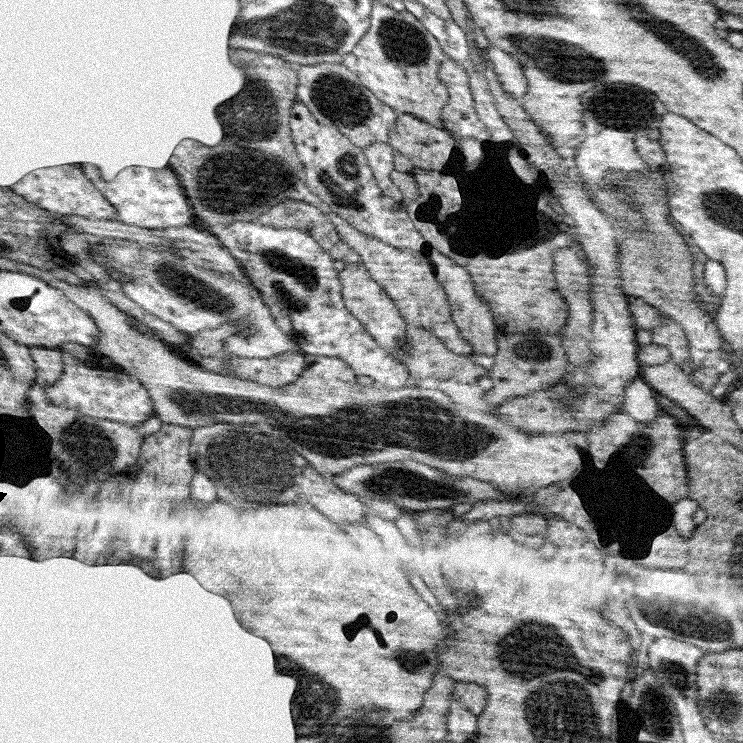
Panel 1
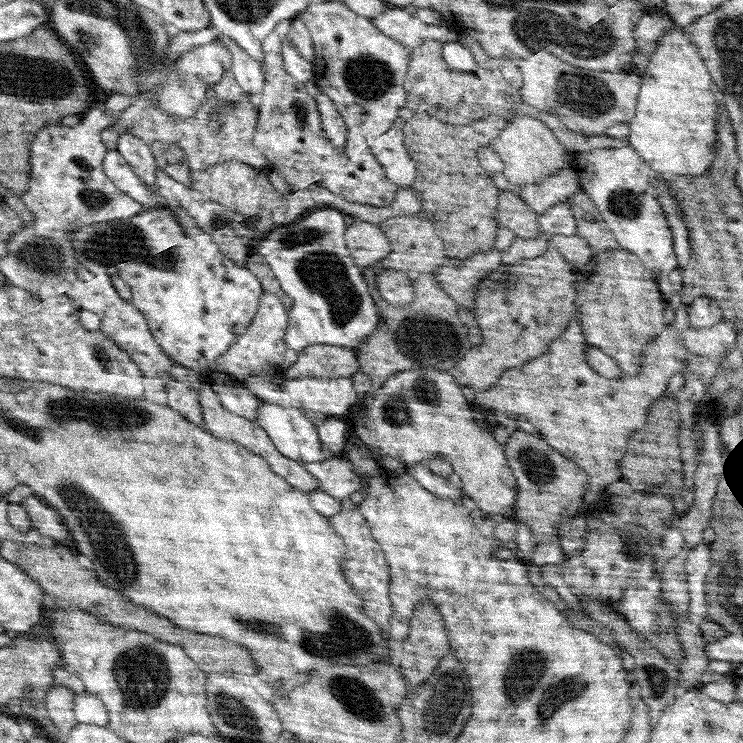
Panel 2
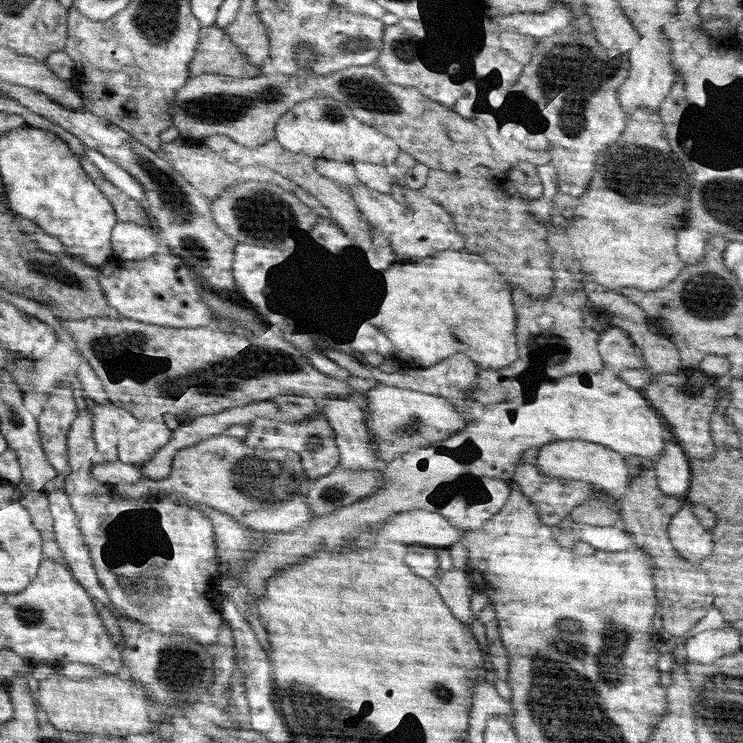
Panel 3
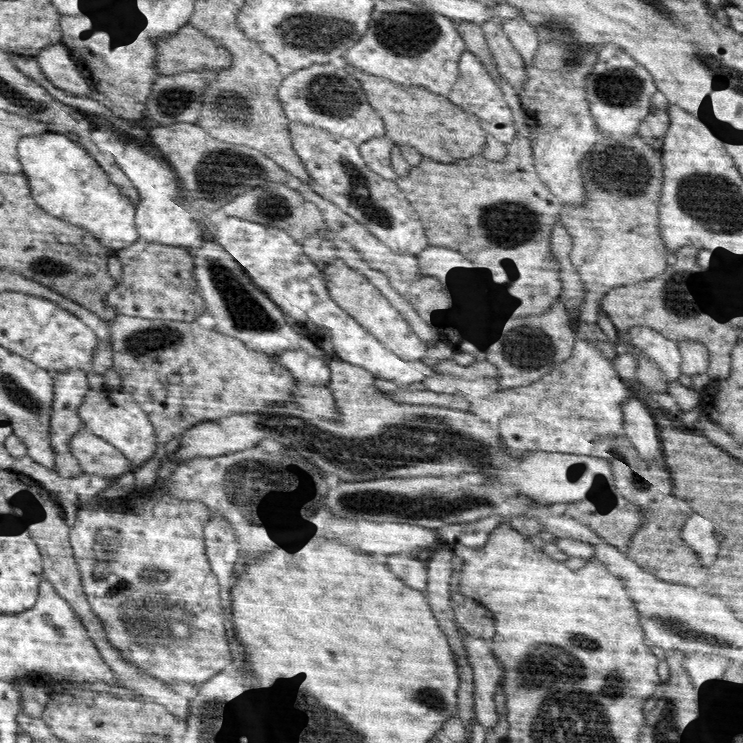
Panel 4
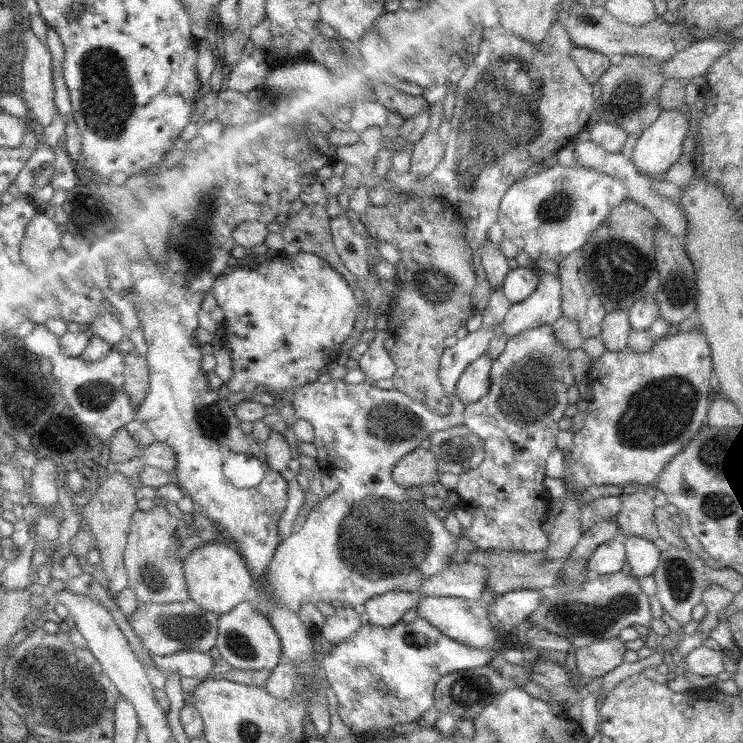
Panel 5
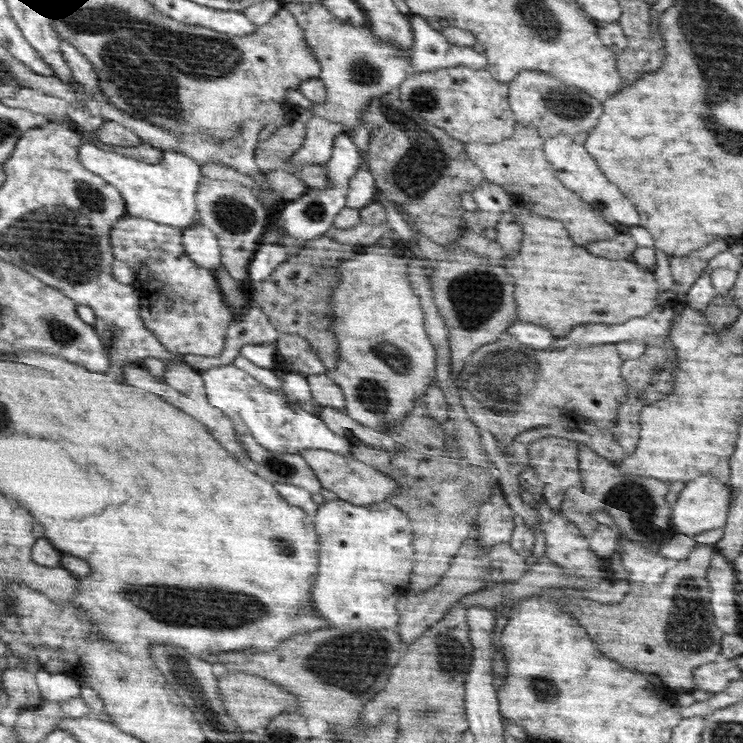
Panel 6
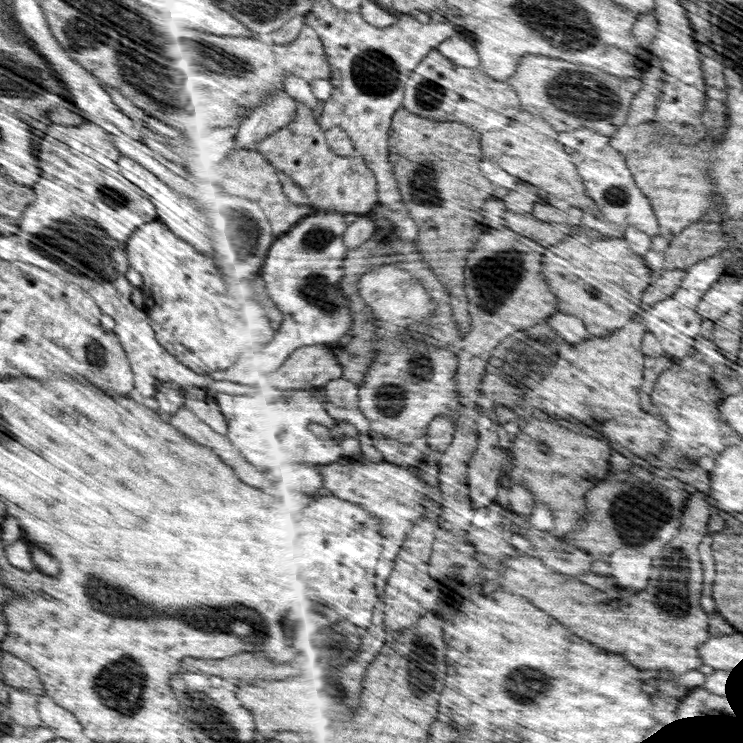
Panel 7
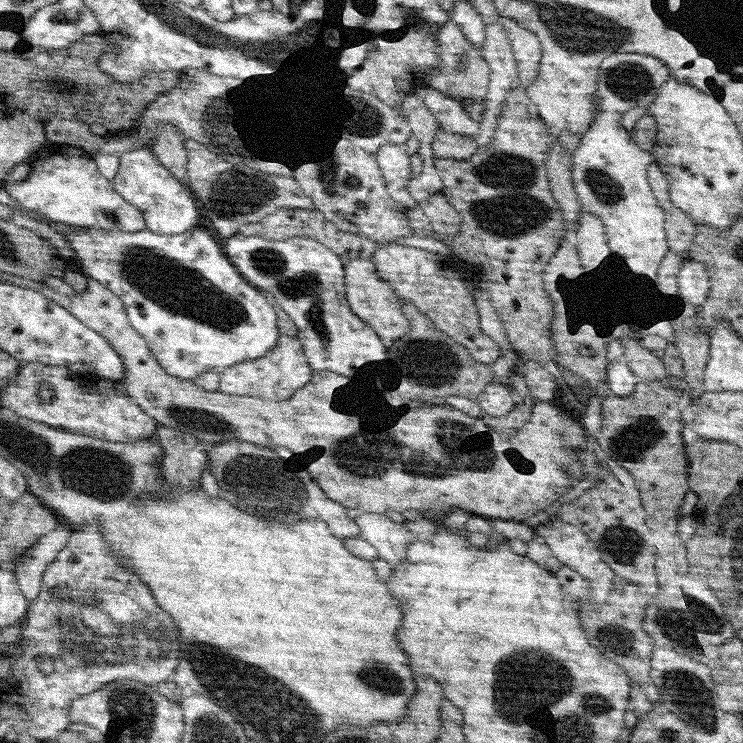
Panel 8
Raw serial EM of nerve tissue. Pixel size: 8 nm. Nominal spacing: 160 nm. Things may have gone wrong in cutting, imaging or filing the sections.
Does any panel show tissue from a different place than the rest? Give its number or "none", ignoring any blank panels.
5

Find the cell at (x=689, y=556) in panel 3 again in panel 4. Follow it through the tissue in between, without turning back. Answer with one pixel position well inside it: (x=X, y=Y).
(x=699, y=530)

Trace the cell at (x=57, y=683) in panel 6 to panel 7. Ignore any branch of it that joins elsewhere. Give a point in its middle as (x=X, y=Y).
(x=67, y=725)

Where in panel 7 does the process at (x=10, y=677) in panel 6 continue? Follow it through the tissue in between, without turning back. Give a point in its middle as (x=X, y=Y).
(x=23, y=711)

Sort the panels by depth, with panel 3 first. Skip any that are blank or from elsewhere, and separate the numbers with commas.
3, 4, 1, 8, 2, 7, 6

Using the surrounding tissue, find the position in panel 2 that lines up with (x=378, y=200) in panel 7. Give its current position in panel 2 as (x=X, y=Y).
(x=388, y=194)

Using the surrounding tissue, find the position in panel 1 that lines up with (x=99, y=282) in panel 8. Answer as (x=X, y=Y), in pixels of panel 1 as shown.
(x=79, y=259)

